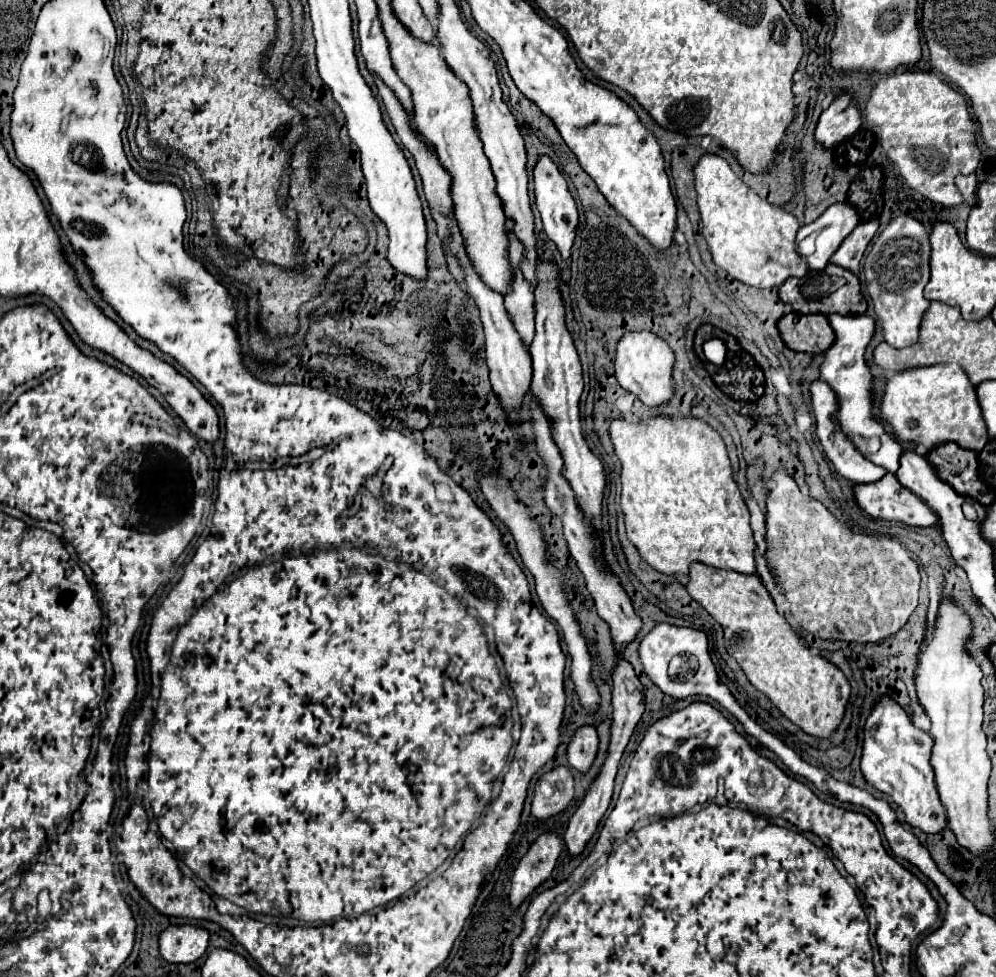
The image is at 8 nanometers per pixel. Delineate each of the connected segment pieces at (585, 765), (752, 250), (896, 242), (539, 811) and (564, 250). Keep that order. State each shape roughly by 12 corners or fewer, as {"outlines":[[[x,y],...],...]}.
{"outlines":[[[583,725],[567,745],[567,761],[587,771],[597,755],[595,725]],[[719,155],[693,177],[717,267],[745,285],[803,277],[795,215]],[[897,217],[865,257],[885,341],[917,341],[929,227]],[[553,767],[533,787],[531,813],[549,819],[573,799],[567,767]],[[547,155],[533,169],[535,205],[561,257],[571,255],[579,213]]]}

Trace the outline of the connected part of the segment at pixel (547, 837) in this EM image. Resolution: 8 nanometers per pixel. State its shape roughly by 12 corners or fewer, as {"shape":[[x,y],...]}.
{"shape":[[555,831],[531,843],[509,893],[519,907],[551,877],[563,839]]}

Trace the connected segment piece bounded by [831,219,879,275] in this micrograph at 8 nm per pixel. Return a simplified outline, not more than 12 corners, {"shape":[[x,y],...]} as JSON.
{"shape":[[879,221],[859,223],[833,253],[831,263],[859,273],[861,257]]}

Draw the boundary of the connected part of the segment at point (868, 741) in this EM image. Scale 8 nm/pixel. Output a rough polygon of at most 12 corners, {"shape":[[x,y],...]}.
{"shape":[[889,695],[865,723],[861,773],[911,827],[947,817],[933,739]]}

